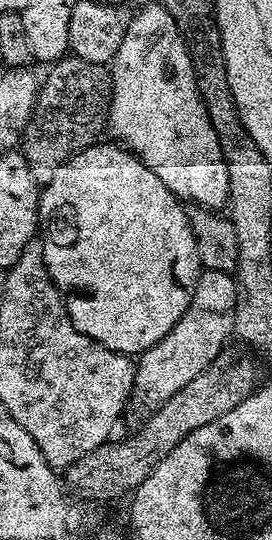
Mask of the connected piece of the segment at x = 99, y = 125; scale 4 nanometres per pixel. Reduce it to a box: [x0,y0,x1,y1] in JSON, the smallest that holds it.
[21,54,111,186]

